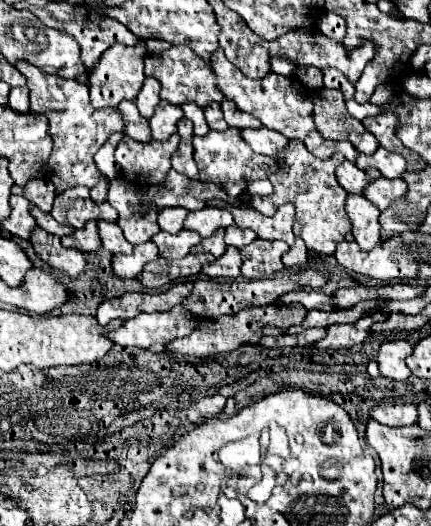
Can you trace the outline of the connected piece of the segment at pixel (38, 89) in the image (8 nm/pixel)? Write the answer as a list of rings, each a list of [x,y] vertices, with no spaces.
[[[19,62],[17,70],[27,78],[27,88],[31,92],[31,114],[45,114],[49,120],[49,134],[53,138],[53,152],[47,162],[49,180],[55,184],[57,192],[69,190],[73,186],[93,188],[105,176],[95,166],[93,156],[111,134],[125,132],[123,114],[117,108],[95,110],[89,104],[87,86],[77,80],[65,80],[55,74],[47,74],[29,62]]]

